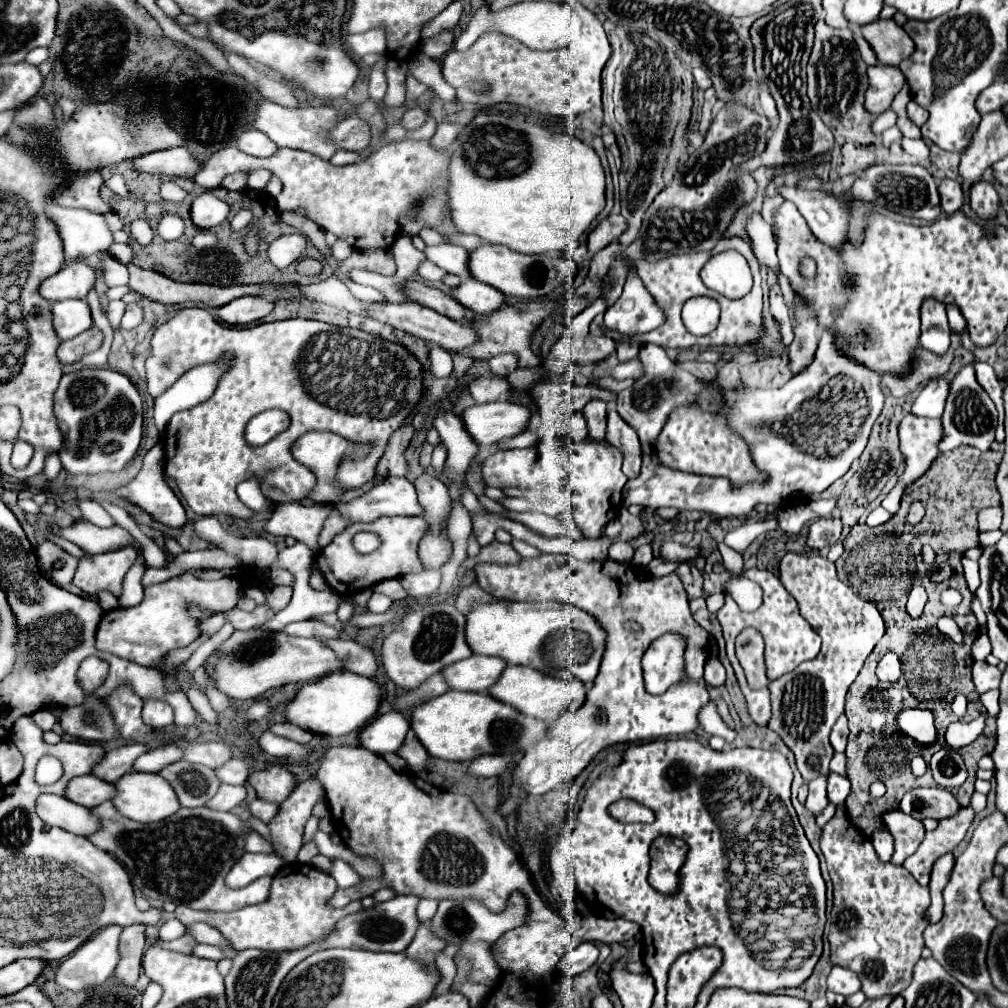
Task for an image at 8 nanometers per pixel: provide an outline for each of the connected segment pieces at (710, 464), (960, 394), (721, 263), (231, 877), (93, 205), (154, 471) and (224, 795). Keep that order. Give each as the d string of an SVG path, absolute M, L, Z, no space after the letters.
M676 409L664 431L658 437L658 457L662 465L672 469L682 469L700 475L728 477L734 485L742 485L748 481L762 481L764 477L756 471L752 457L748 453L748 445L734 435L722 419L712 417L708 413L696 413L690 409Z
M964 365L956 373L956 377L950 381L950 391L948 391L948 401L944 407L942 423L944 423L944 437L940 439L940 453L952 451L960 445L970 445L980 451L988 451L990 445L994 443L998 411L992 399L988 397L988 393L984 393L984 389L978 385L972 365Z
M724 251L714 255L704 265L700 277L706 287L730 299L740 299L752 289L750 267L738 251Z
M246 853L228 873L226 883L228 887L246 887L248 883L252 883L258 877L270 875L274 877L282 867L284 867L284 859L278 853Z
M100 173L78 175L66 185L66 189L56 193L54 203L62 205L62 207L72 207L72 209L88 209L92 213L116 213L100 197L102 183L104 181L102 181Z
M156 445L152 447L146 457L144 457L144 467L142 471L138 473L136 479L132 479L128 485L120 487L120 489L114 489L114 495L118 495L120 499L132 503L132 505L138 505L142 511L146 511L154 521L166 525L166 527L172 527L172 529L180 529L186 525L186 513L184 513L184 507L182 503L178 501L178 497L174 495L174 491L166 485L164 481L164 469L158 465L160 457L164 457L164 451L162 451L162 445Z
M222 785L218 789L218 793L206 803L206 807L216 809L216 811L232 811L244 799L246 799L246 787L244 785Z

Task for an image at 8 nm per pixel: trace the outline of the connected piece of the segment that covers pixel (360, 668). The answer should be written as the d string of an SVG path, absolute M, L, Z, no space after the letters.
M322 639L322 643L326 643L328 647L332 647L340 659L344 659L344 665L348 671L366 675L366 677L374 677L378 671L378 663L376 657L370 649L354 643L354 641L326 641Z

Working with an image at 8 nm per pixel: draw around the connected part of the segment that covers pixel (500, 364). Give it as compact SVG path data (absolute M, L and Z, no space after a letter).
M504 353L504 355L492 357L488 363L490 363L492 373L496 373L496 375L510 375L518 367L518 357L512 355L512 353Z

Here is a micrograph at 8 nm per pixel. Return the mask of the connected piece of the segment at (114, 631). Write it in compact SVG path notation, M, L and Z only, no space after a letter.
M184 573L164 583L146 587L144 601L140 605L130 607L130 609L118 607L114 611L104 613L98 633L96 633L96 647L100 651L108 651L122 659L134 661L142 667L154 669L164 661L166 653L170 653L172 649L186 647L194 639L198 639L200 631L196 629L196 621L186 611L188 603L200 603L208 611L228 611L236 607L240 597L244 597L244 591L242 591L240 581L236 581L234 577L222 577L218 581L204 581L190 573Z

